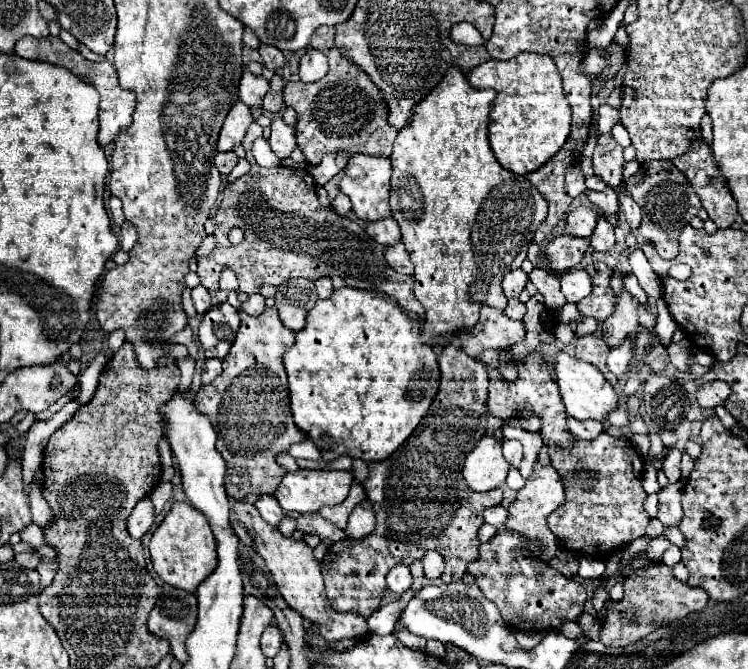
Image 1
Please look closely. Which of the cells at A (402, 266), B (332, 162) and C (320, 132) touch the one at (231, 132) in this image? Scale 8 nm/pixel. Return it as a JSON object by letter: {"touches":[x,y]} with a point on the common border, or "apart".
{"A":"apart","B":"apart","C":"apart"}

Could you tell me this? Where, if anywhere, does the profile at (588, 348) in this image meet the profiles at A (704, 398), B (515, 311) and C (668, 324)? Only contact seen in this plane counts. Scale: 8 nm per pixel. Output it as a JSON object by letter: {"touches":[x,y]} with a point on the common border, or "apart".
{"A":"apart","B":"apart","C":"apart"}

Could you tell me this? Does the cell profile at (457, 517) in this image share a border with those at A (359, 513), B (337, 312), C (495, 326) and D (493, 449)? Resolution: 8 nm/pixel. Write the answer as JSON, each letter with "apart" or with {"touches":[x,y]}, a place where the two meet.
{"A":{"touches":[375,523]},"B":{"touches":[422,416]},"C":{"touches":[464,349]},"D":{"touches":[462,472]}}

